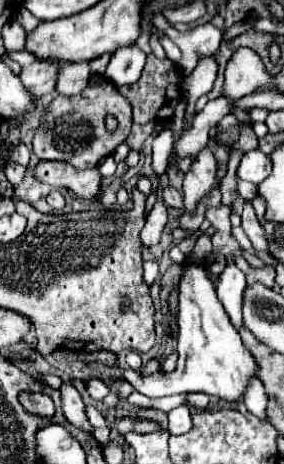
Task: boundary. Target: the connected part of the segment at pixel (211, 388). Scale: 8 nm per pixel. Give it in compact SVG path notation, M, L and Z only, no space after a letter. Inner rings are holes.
M200 236L194 250L182 262L182 276L178 280L178 368L170 374L156 372L150 376L144 376L132 368L118 368L122 378L126 378L140 394L148 398L202 392L228 402L238 402L244 394L244 388L248 386L246 382L256 374L256 362L252 360L252 354L242 344L240 334L224 312L216 296L212 276L204 266L210 252L210 238Z

